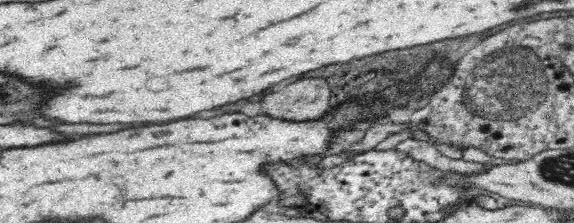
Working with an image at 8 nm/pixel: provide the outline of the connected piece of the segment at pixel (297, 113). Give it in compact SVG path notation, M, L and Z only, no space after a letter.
M302 78L262 98L260 110L286 120L314 120L328 112L330 86L326 78Z

